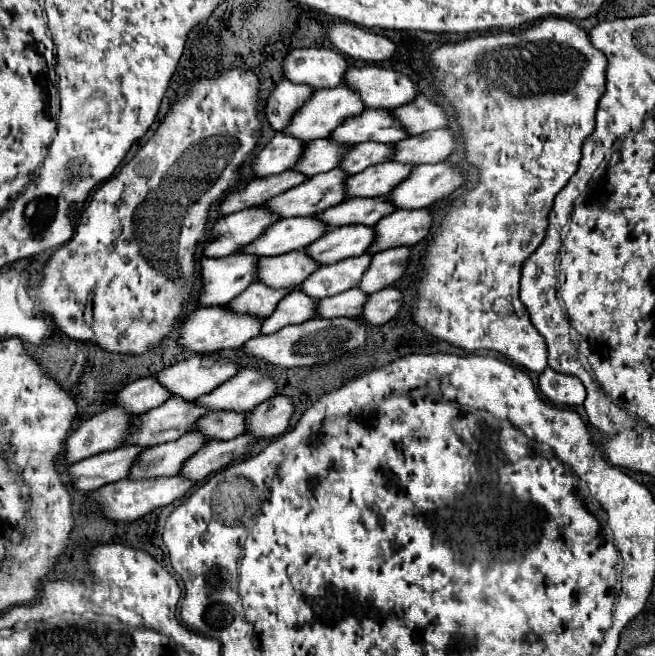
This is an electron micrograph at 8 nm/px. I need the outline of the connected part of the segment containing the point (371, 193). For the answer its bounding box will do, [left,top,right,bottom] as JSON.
[348,163,414,197]

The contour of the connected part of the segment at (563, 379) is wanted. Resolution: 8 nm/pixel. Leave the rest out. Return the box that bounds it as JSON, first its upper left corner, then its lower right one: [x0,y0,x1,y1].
[538,367,586,407]

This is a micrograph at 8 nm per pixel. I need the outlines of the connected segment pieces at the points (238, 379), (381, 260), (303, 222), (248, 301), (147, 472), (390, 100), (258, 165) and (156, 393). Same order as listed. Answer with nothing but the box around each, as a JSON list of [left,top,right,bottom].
[[196,367,276,411],[360,247,410,295],[244,217,328,257],[228,283,292,317],[130,431,210,477],[344,65,418,111],[254,133,306,177],[116,375,172,415]]

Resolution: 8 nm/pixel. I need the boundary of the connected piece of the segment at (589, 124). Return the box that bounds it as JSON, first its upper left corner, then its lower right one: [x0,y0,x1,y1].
[414,17,606,373]

